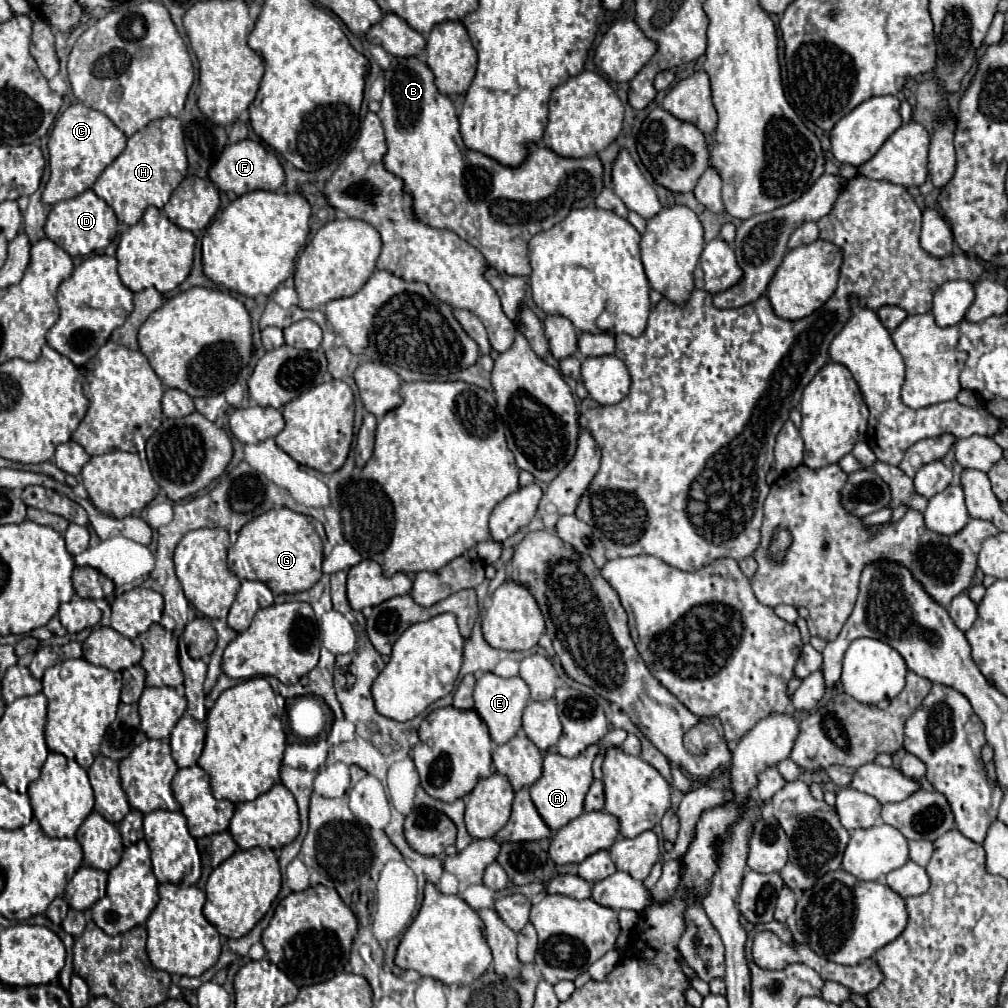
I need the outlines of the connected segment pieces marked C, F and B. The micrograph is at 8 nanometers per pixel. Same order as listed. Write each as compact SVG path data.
M84 104L68 106L62 116L54 122L48 137L48 165L50 180L42 192L44 204L56 204L68 198L76 198L84 190L92 188L102 170L120 156L126 148L126 136L114 126L114 122L98 110Z
M242 140L238 144L228 144L226 152L218 158L218 164L210 168L210 180L214 182L216 188L224 192L234 192L238 196L252 192L252 190L278 190L284 186L284 168L280 160L270 154L260 142L252 140Z
M400 56L392 62L394 64L384 70L386 92L380 102L382 108L378 112L388 142L384 164L390 172L404 180L406 190L414 198L416 216L428 226L448 228L460 238L472 242L472 246L476 246L500 274L530 276L532 268L528 262L528 240L534 234L550 230L554 224L562 222L570 214L570 210L592 206L592 200L598 196L596 192L602 190L602 162L596 156L578 160L564 158L546 146L528 144L526 160L518 168L510 168L498 164L486 154L468 150L462 144L454 104L434 86L434 74L428 64L416 56Z

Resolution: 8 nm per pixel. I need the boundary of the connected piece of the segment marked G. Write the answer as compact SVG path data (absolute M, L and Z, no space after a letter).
M278 508L264 512L262 516L248 522L240 532L236 544L228 550L228 568L240 578L240 580L262 580L274 594L296 594L312 588L320 576L322 576L323 542L313 526L310 517L298 512L292 512L290 508Z

